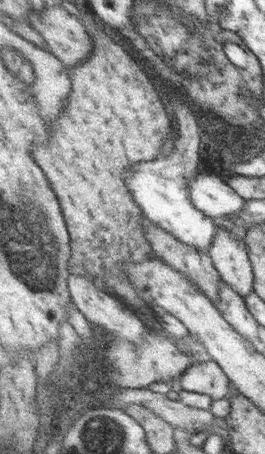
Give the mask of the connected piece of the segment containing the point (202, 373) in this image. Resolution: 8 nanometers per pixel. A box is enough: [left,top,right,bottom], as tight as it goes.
[178,359,233,399]

